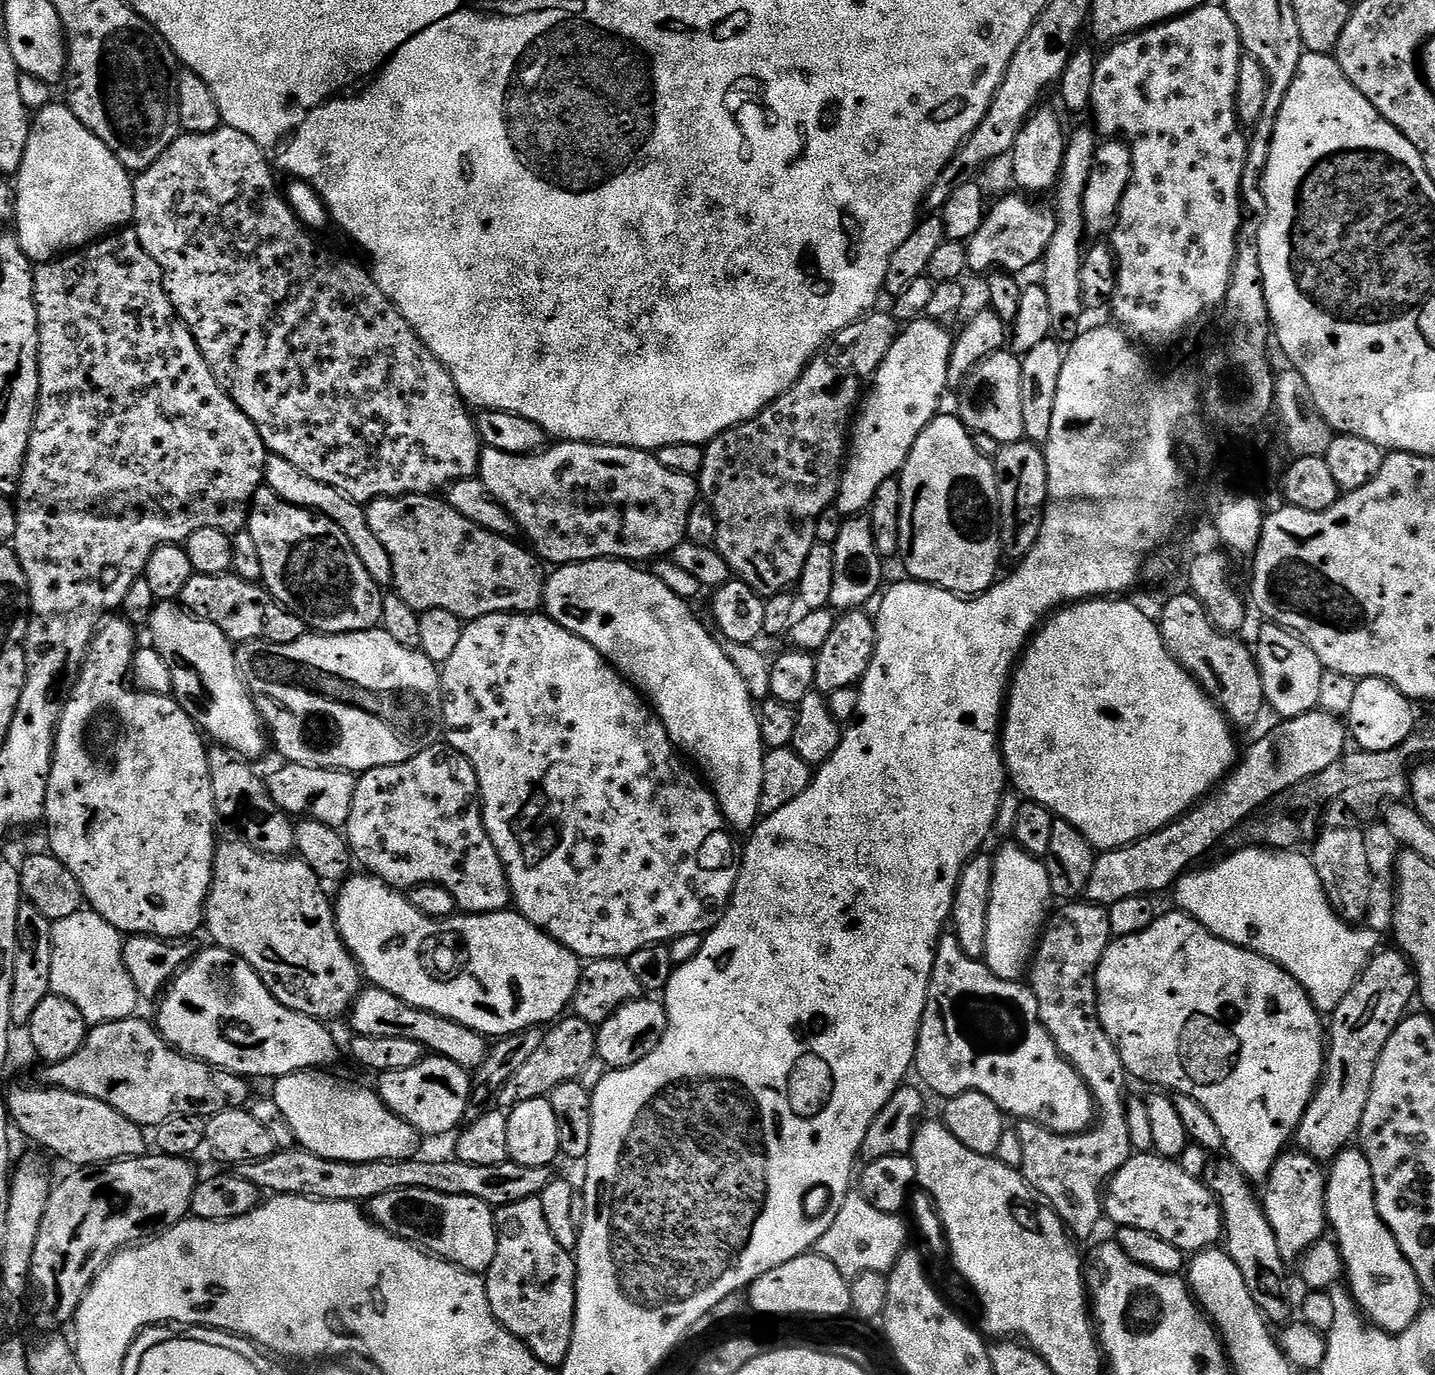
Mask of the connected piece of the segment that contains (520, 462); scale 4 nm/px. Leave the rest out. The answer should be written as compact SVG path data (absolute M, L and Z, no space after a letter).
M556 442L545 447L542 452L533 452L530 456L506 454L502 450L484 448L480 453L479 479L488 487L488 493L500 502L500 505L516 521L517 529L528 535L527 543L534 549L535 555L541 561L549 560L552 566L561 564L579 564L582 560L623 560L625 562L651 561L653 558L664 558L679 546L685 543L688 531L686 522L690 518L690 510L698 499L698 484L693 477L678 474L674 470L666 470L662 462L651 451L643 448L619 448L613 444L582 444L579 442Z

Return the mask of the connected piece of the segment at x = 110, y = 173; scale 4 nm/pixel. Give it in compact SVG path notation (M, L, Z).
M53 102L49 104L47 108L43 108L40 112L35 113L34 119L30 124L28 141L26 142L26 154L22 158L20 171L17 172L14 177L14 187L16 189L16 219L14 221L14 231L20 238L22 250L34 262L55 260L61 254L79 250L101 239L105 234L115 233L117 230L131 225L132 215L134 215L134 190L132 189L134 180L128 169L121 164L119 158L116 157L90 129L86 126L82 126L82 122L73 114L71 108L65 106L63 103L60 104L59 102Z

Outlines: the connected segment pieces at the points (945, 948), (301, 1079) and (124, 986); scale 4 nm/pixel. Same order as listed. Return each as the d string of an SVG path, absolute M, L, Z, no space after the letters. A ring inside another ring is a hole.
M941 935L928 987L928 1005L916 1043L914 1072L924 1079L923 1087L929 1093L937 1092L940 1098L951 1098L963 1092L981 1092L1009 1117L1016 1116L1017 1121L1033 1120L1062 1136L1086 1132L1093 1127L1098 1116L1096 1100L1080 1073L1060 1054L1058 1046L1042 1026L1038 998L1031 987L1024 985L1023 988L1022 985L1015 980L998 978L987 964L965 954L956 935Z
M324 1070L295 1072L289 1076L275 1077L276 1084L270 1092L270 1099L276 1103L282 1118L290 1126L296 1144L305 1152L313 1152L322 1158L342 1162L374 1162L375 1160L407 1160L417 1155L416 1147L422 1143L416 1129L408 1125L398 1114L394 1114L380 1101L379 1095L360 1084L327 1076Z
M81 910L70 914L70 918L55 921L52 926L52 957L50 958L51 995L61 996L74 1002L74 1006L78 1006L82 1018L90 1026L105 1024L111 1020L129 1019L135 1013L132 1011L136 1008L138 997L134 982L124 965L123 949L122 934L117 928L110 926L110 922L103 920L97 912Z

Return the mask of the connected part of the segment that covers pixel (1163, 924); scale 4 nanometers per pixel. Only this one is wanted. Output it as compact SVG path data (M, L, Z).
M1183 910L1175 911L1176 912L1168 912L1165 916L1163 916L1163 914L1157 915L1156 921L1150 926L1146 926L1146 930L1142 930L1138 934L1130 934L1129 936L1113 939L1108 949L1104 951L1104 957L1100 959L1100 965L1096 971L1096 1009L1100 1015L1100 1021L1106 1030L1106 1034L1114 1042L1114 1046L1118 1050L1118 1054L1124 1063L1124 1071L1128 1073L1129 1077L1136 1079L1137 1076L1138 1079L1145 1080L1148 1084L1156 1084L1152 1086L1155 1086L1157 1089L1167 1090L1172 1094L1179 1093L1179 1095L1189 1096L1197 1100L1197 1102L1210 1113L1210 1118L1214 1118L1214 1122L1218 1122L1218 1130L1222 1130L1222 1138L1224 1139L1223 1151L1226 1153L1227 1159L1233 1160L1238 1166L1238 1170L1242 1170L1242 1174L1246 1174L1248 1180L1253 1182L1267 1181L1268 1172L1276 1165L1277 1158L1285 1151L1286 1145L1284 1145L1284 1143L1286 1143L1287 1140L1289 1143L1289 1141L1295 1137L1296 1128L1302 1122L1302 1114L1307 1110L1308 1103L1312 1101L1312 1095L1316 1093L1317 1088L1319 1088L1322 1083L1322 1077L1324 1075L1324 1057L1326 1055L1325 1021L1320 1021L1323 1020L1321 1013L1317 1012L1316 1007L1313 1006L1312 999L1306 994L1304 987L1302 987L1285 968L1278 966L1273 960L1266 958L1262 954L1251 952L1245 948L1239 948L1237 944L1231 944L1222 938L1218 938L1210 930L1206 930L1206 926L1202 926L1194 917L1189 916L1187 912Z

